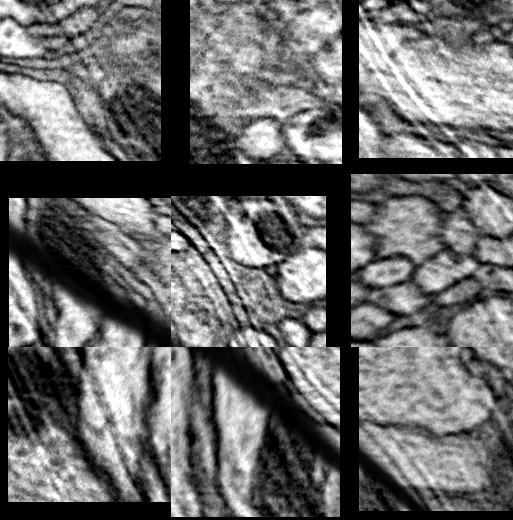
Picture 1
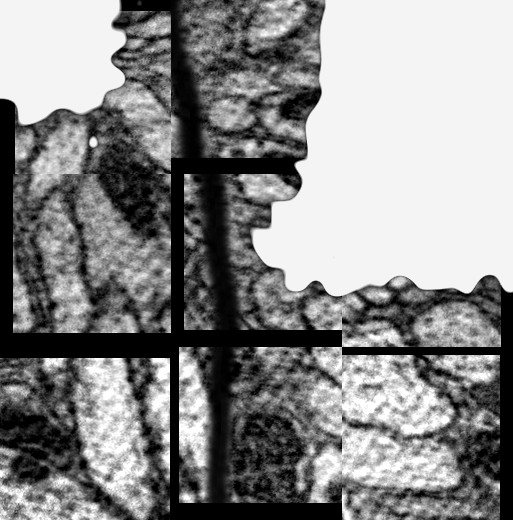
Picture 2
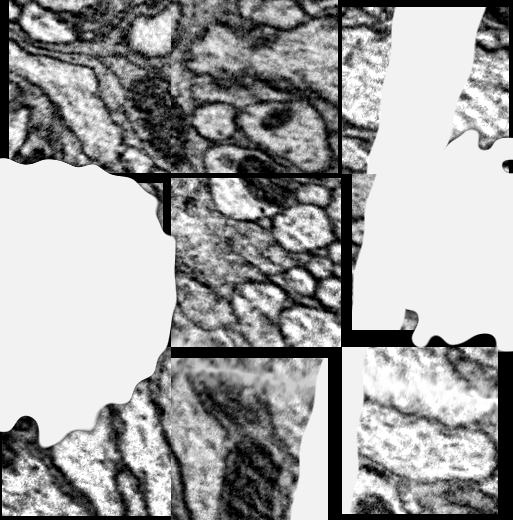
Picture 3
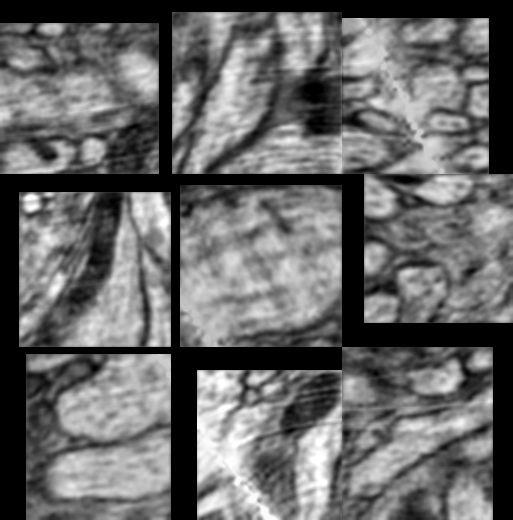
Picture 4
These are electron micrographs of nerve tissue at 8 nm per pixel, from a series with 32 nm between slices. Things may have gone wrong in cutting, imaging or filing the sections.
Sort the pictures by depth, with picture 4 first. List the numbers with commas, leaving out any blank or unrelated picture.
4, 3, 1, 2

